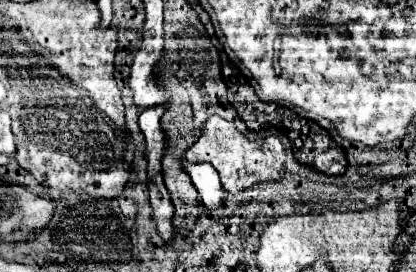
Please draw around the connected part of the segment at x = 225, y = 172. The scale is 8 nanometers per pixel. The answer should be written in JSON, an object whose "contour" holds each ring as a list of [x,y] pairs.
{"contour":[[[210,116],[208,122],[204,124],[200,140],[188,148],[186,162],[212,164],[214,170],[220,174],[222,188],[230,194],[236,194],[262,182],[278,182],[284,172],[284,146],[276,136],[270,136],[270,142],[266,140],[252,142],[244,134],[240,134],[232,122],[220,116]]]}

